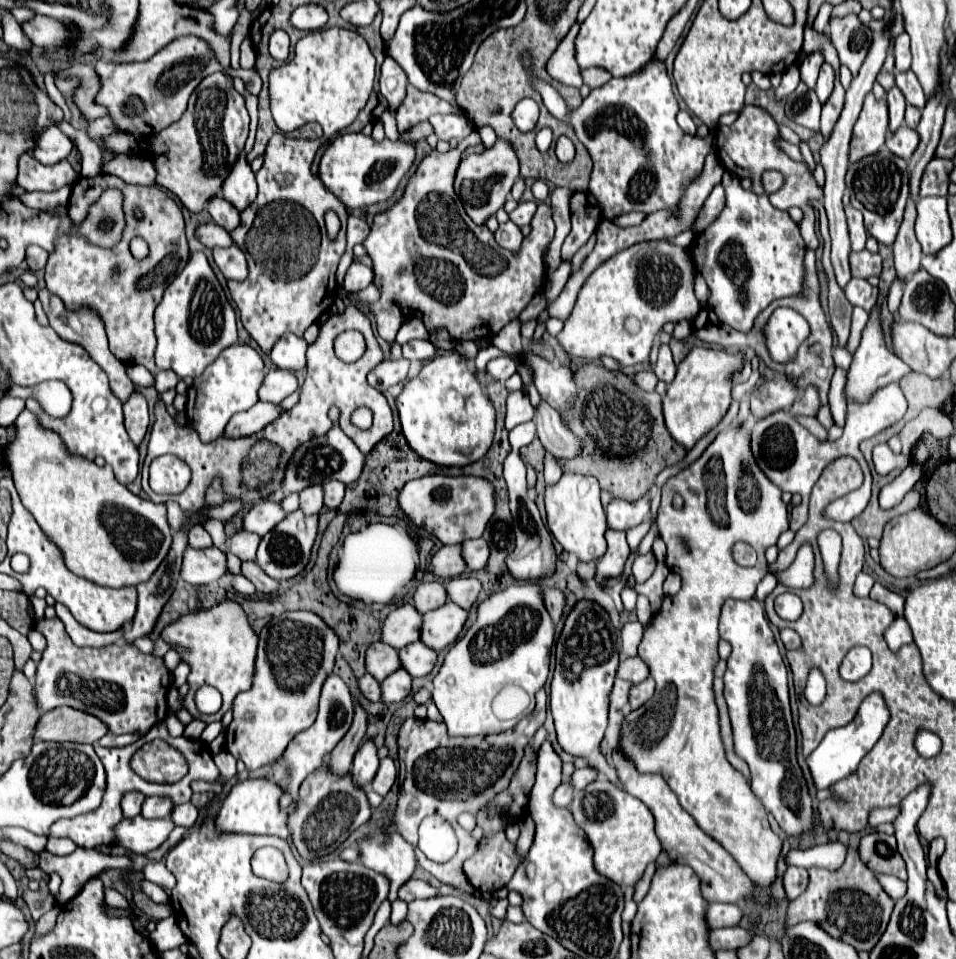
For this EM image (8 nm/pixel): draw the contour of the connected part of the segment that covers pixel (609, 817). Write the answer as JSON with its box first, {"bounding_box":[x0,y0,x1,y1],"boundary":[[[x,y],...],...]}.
{"bounding_box":[570,777,662,887],"boundary":[[[598,777],[586,789],[576,791],[570,813],[594,849],[596,871],[620,887],[634,885],[642,877],[646,865],[656,861],[662,851],[654,833],[654,817],[650,809],[644,807],[640,799],[614,787],[606,777]]]}

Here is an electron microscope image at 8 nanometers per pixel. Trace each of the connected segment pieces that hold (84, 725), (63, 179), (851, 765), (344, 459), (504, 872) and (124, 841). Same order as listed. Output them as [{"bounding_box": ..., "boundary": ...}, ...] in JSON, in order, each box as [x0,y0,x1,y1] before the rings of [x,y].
[{"bounding_box":[34,707,108,743],"boundary":[[[56,707],[40,715],[34,739],[40,741],[76,741],[76,743],[96,743],[108,733],[108,727],[78,709]]]},{"bounding_box":[16,153,78,191],"boundary":[[[22,153],[18,159],[18,177],[16,185],[24,191],[58,191],[64,185],[72,185],[78,179],[78,173],[70,163],[58,161],[54,165],[38,163],[30,153]]]},{"bounding_box":[806,693,890,789],"boundary":[[[874,693],[874,695],[869,695],[864,699],[852,722],[826,733],[826,737],[822,739],[822,743],[818,745],[818,749],[806,759],[816,789],[828,789],[832,783],[836,783],[836,781],[840,781],[846,775],[850,775],[850,773],[856,771],[856,767],[862,761],[862,757],[880,739],[880,735],[882,735],[882,731],[884,731],[884,727],[888,723],[888,715],[890,713],[888,713],[888,707],[886,707],[882,695]]]},{"bounding_box":[282,425,364,493],"boundary":[[[334,425],[326,435],[320,437],[312,437],[312,441],[300,445],[300,449],[296,449],[296,453],[292,455],[292,461],[288,461],[286,471],[284,471],[284,479],[282,479],[282,491],[284,493],[300,493],[302,489],[310,487],[310,485],[320,485],[332,479],[338,479],[342,483],[354,483],[364,467],[364,453],[360,453],[360,449],[356,447],[356,443],[342,433],[342,429],[338,425]]]},{"bounding_box":[464,831,520,893],"boundary":[[[504,831],[490,835],[484,849],[476,851],[476,855],[464,863],[468,881],[482,893],[494,893],[506,887],[520,865],[514,849],[516,845],[506,839]]]},{"bounding_box":[112,815,174,855],"boundary":[[[136,815],[134,819],[122,819],[112,831],[118,847],[124,847],[132,853],[144,855],[158,849],[174,829],[170,819],[144,819]]]}]

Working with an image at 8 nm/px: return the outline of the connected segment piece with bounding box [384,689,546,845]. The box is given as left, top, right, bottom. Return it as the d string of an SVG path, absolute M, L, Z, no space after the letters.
M540 689L536 693L536 707L534 711L524 717L514 729L504 731L500 735L488 737L448 737L444 723L434 723L430 719L416 719L410 717L400 725L396 743L398 743L398 805L392 817L392 823L384 829L386 833L400 833L408 843L416 845L418 841L418 828L424 817L440 815L456 829L456 817L460 813L476 813L480 807L492 803L492 797L508 787L518 763L524 755L524 745L532 741L538 727L544 725L546 719L546 691Z

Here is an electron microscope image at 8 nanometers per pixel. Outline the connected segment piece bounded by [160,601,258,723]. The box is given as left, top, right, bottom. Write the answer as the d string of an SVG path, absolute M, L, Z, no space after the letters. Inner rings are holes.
M220 601L210 609L200 609L200 611L180 615L172 625L164 627L160 637L170 645L170 649L174 649L180 655L180 661L190 665L190 675L188 675L190 691L184 697L184 709L190 711L192 717L204 723L220 721L222 715L230 709L234 697L252 685L258 635L250 627L248 615L244 613L240 603ZM202 685L212 685L222 693L224 703L216 715L202 715L194 705L194 693Z

